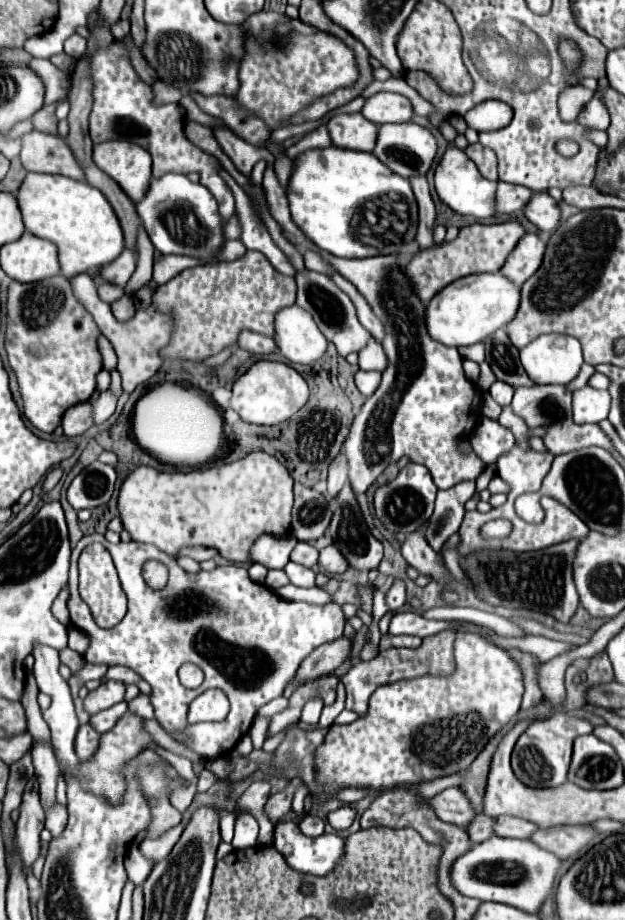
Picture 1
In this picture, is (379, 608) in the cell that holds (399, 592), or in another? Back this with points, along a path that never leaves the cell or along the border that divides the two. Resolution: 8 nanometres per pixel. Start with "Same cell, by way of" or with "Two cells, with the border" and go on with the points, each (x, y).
Two cells, with the border (389, 611), (389, 608), (386, 606), (385, 603), (385, 595), (386, 592), (390, 589), (390, 586), (394, 583), (394, 579)

